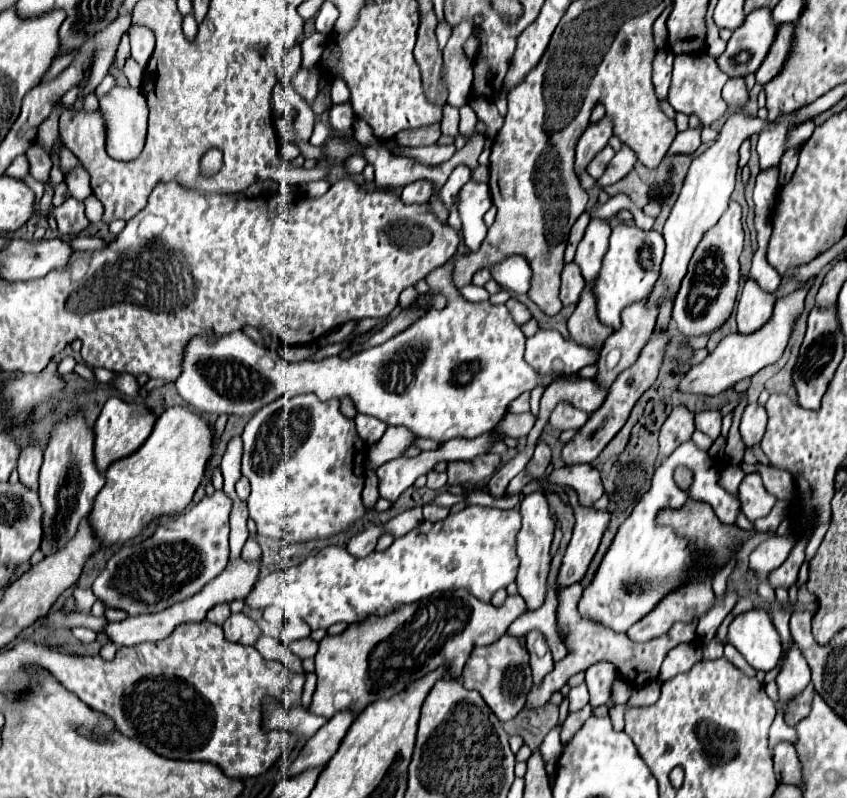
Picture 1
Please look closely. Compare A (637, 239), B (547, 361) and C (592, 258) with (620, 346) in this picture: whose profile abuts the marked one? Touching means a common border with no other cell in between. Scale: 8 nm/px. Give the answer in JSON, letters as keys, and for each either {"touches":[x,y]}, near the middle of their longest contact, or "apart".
{"A":{"touches":[625,307]},"B":{"touches":[598,358]},"C":"apart"}

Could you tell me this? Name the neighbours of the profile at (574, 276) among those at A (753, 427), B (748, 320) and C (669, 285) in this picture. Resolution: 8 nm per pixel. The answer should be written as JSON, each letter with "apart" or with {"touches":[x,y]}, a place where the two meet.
{"A":"apart","B":"apart","C":"apart"}

